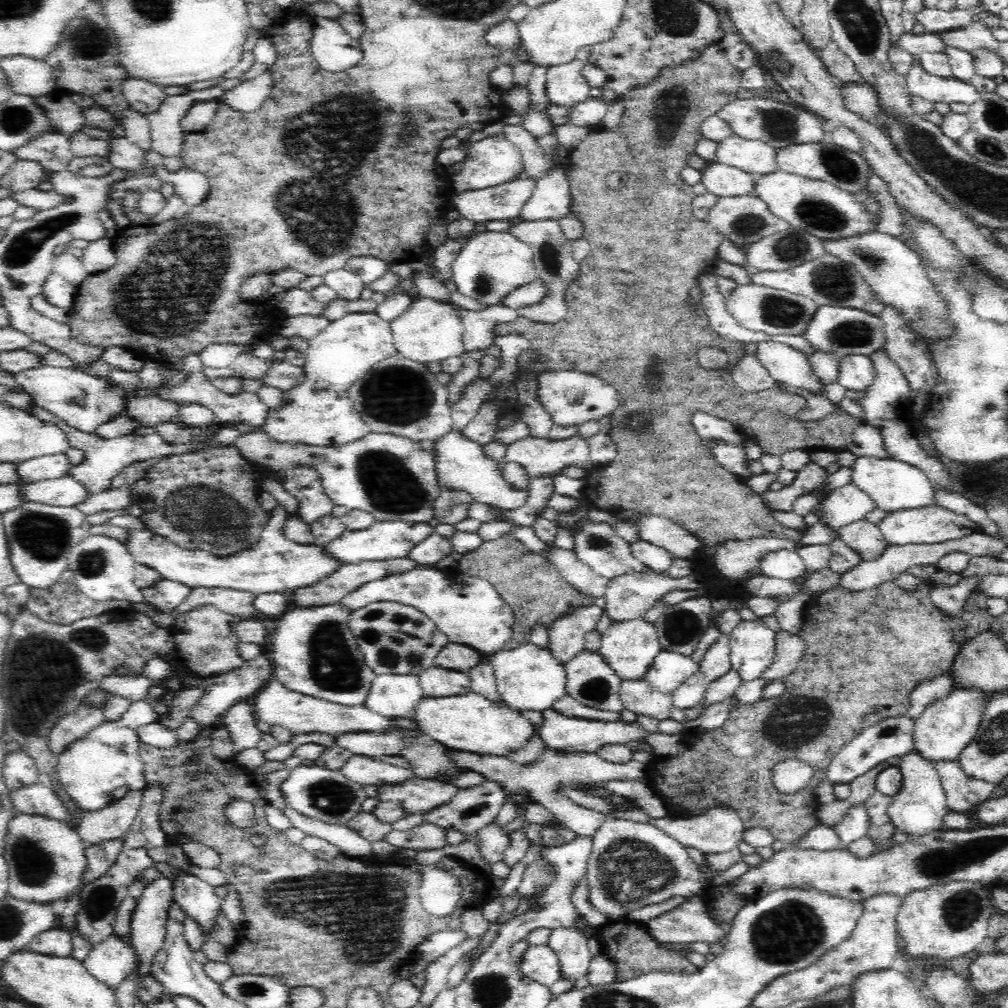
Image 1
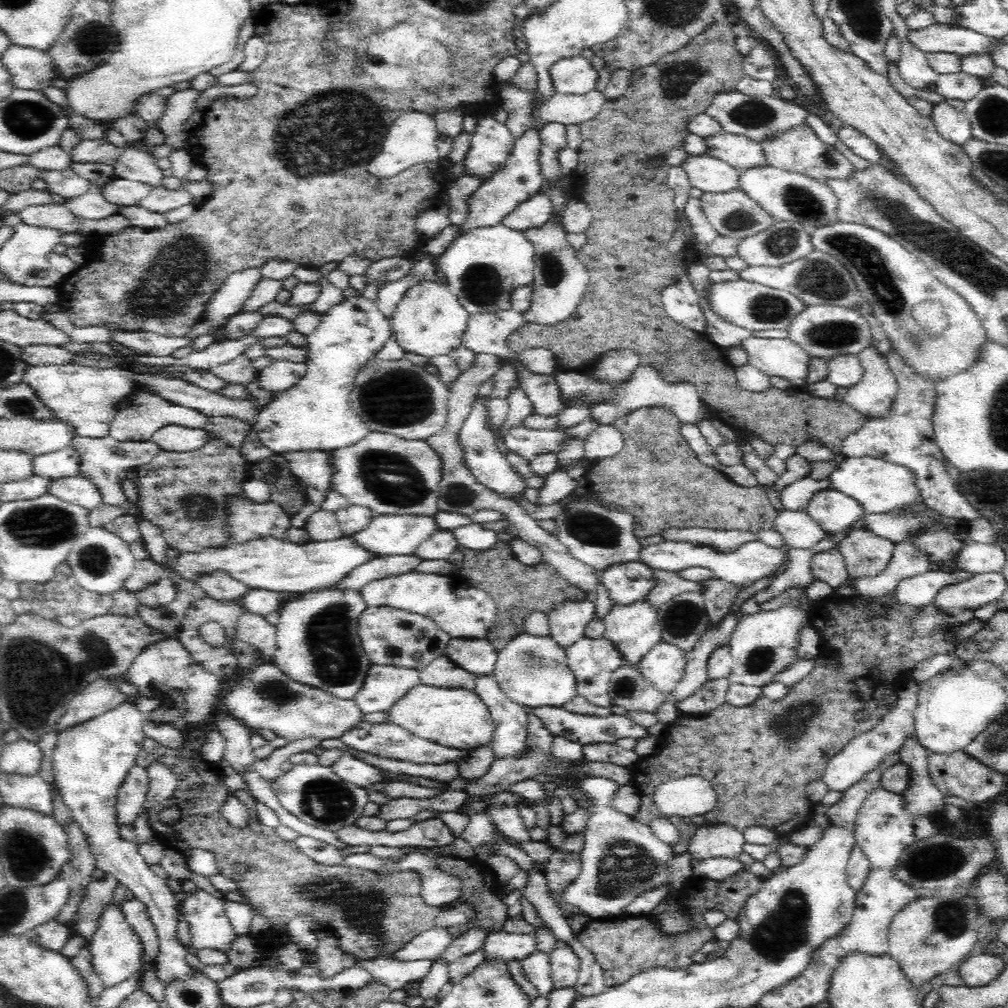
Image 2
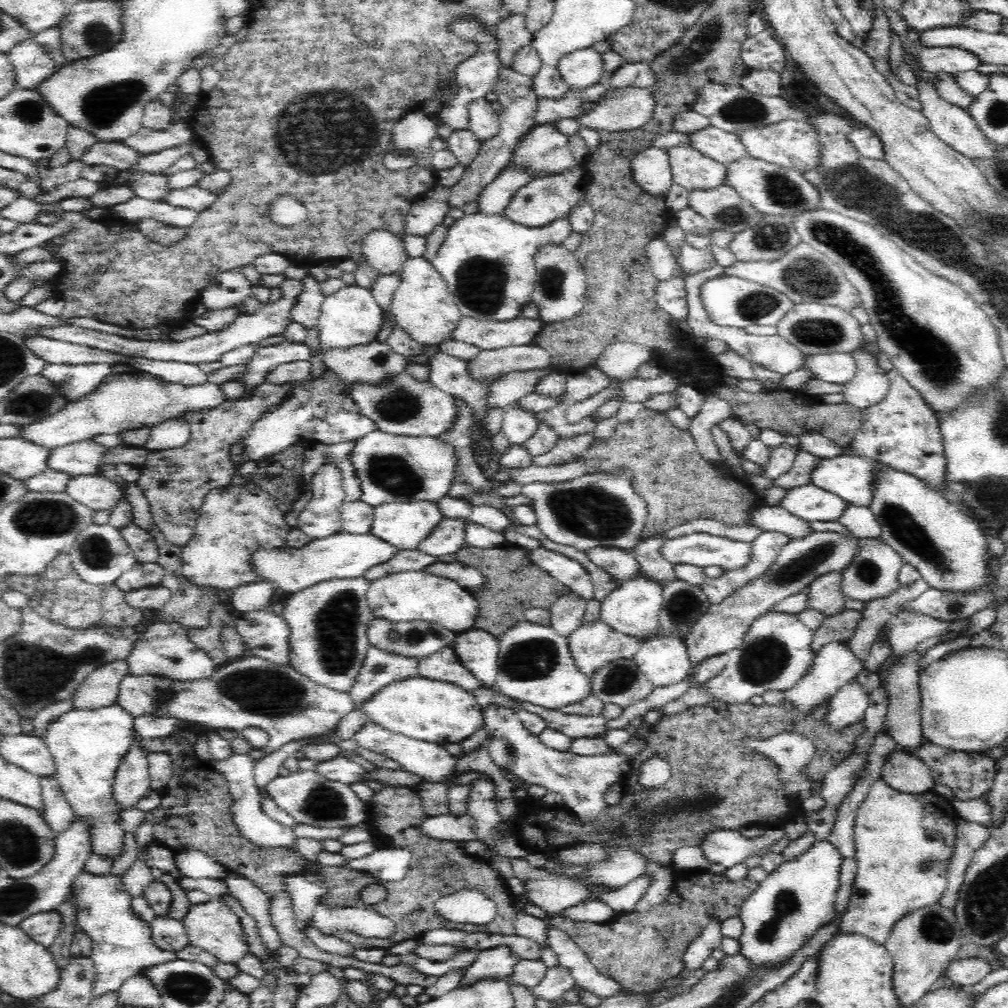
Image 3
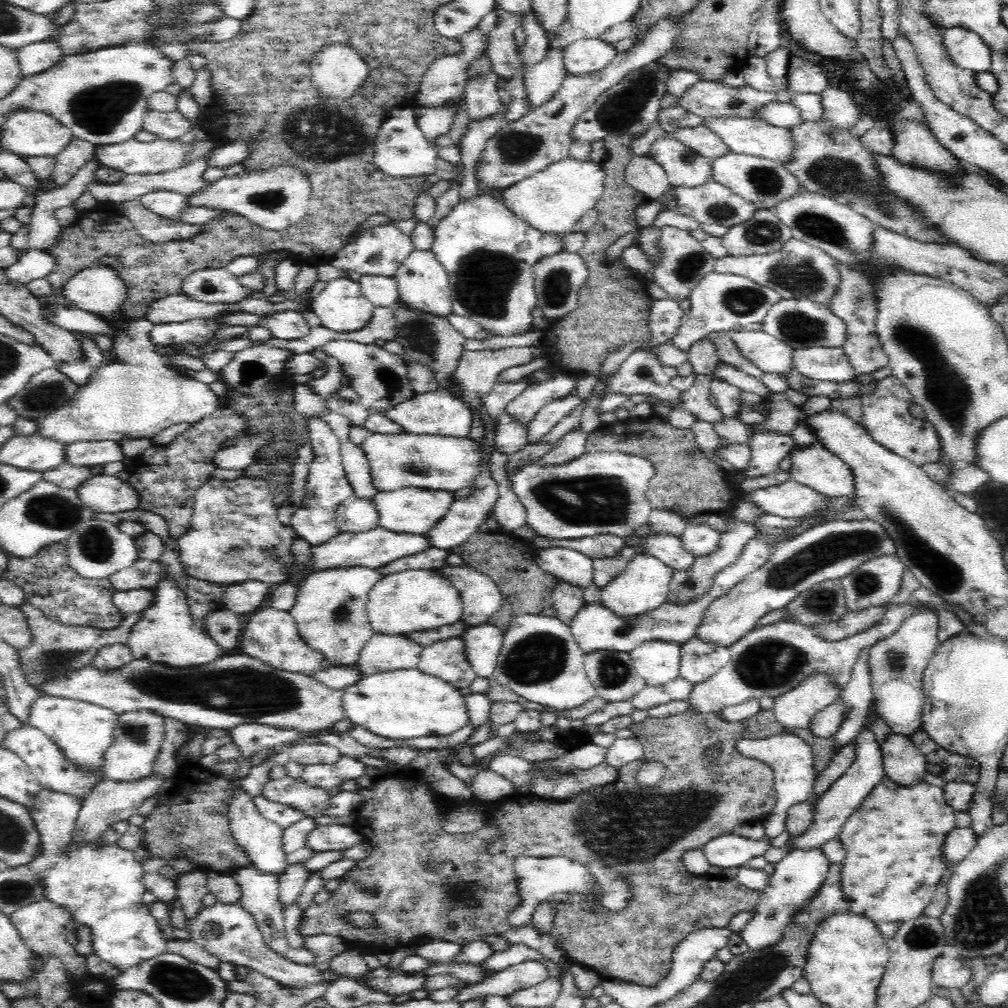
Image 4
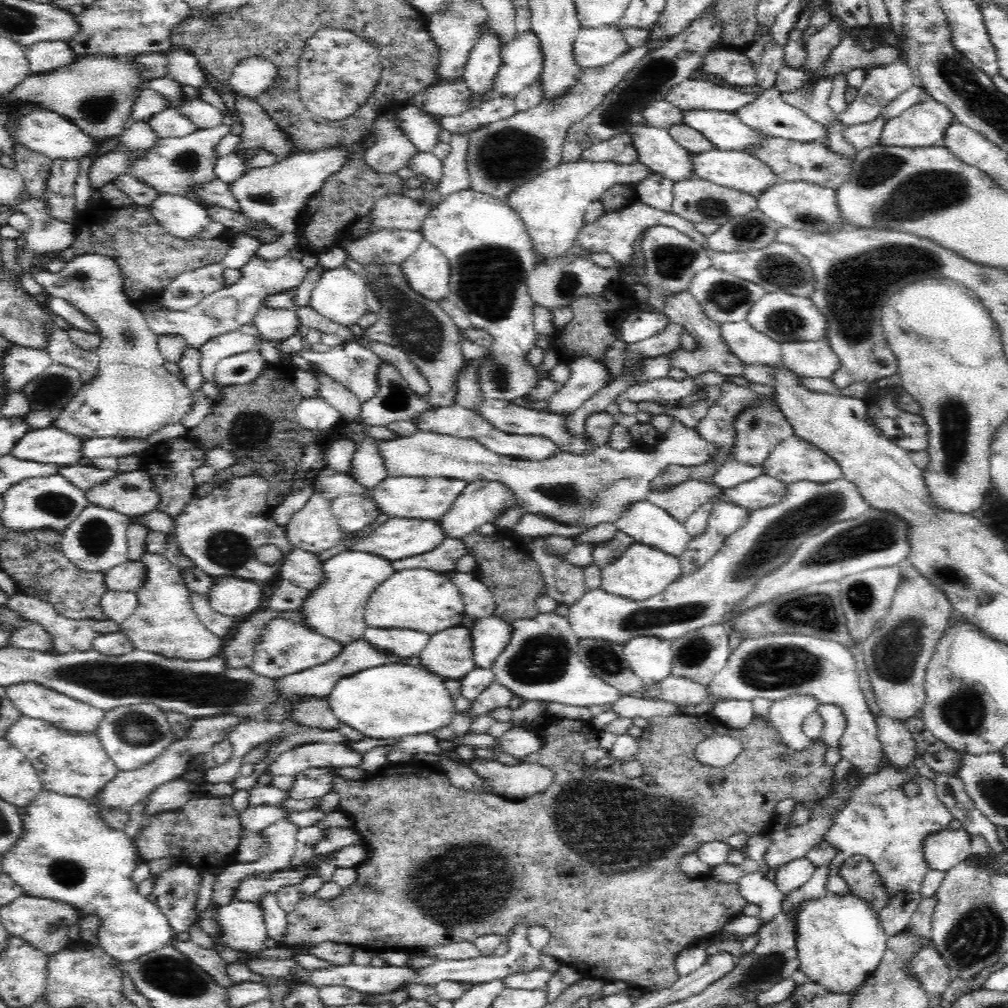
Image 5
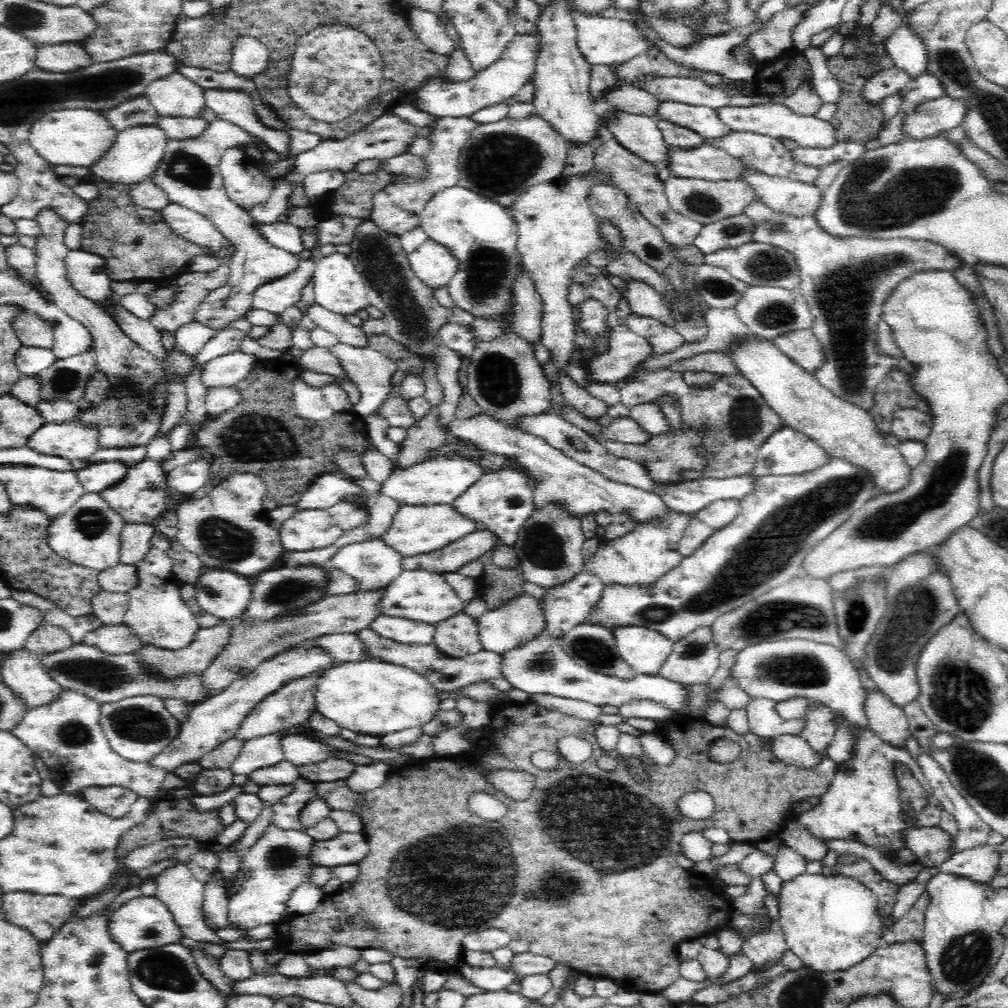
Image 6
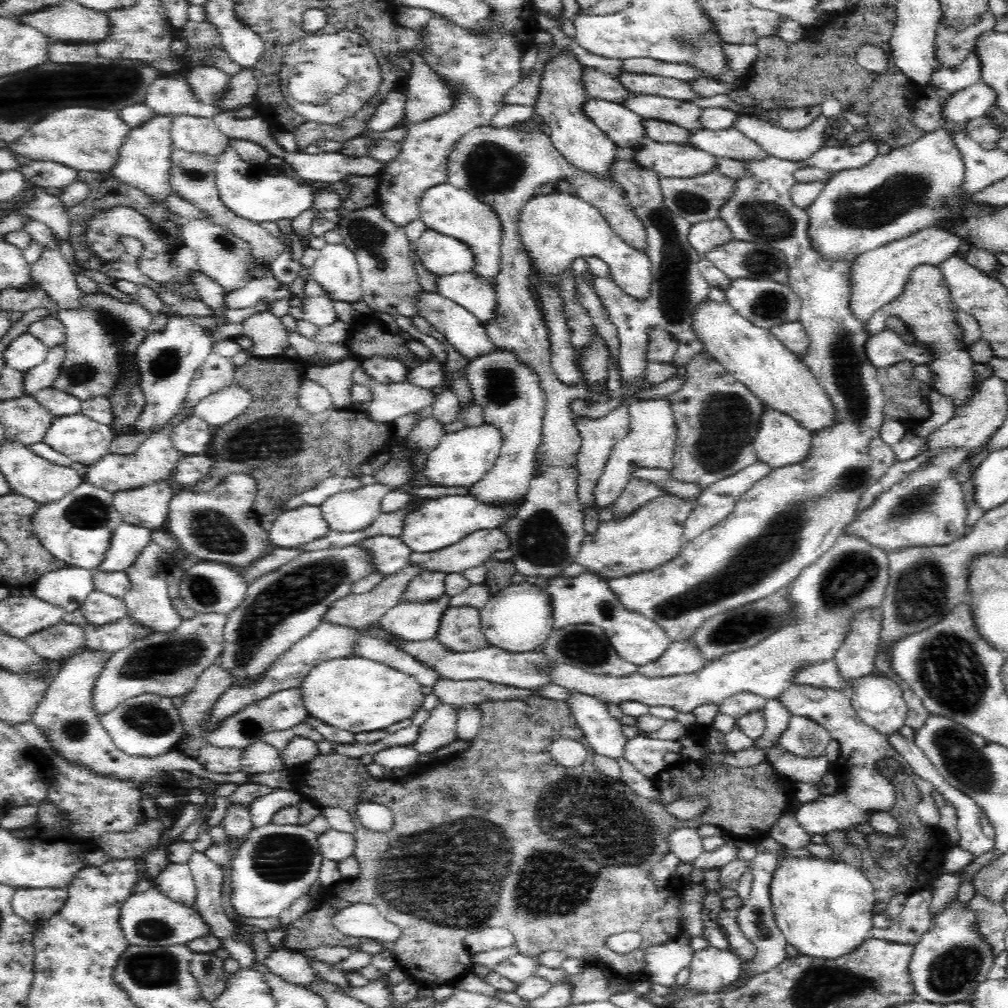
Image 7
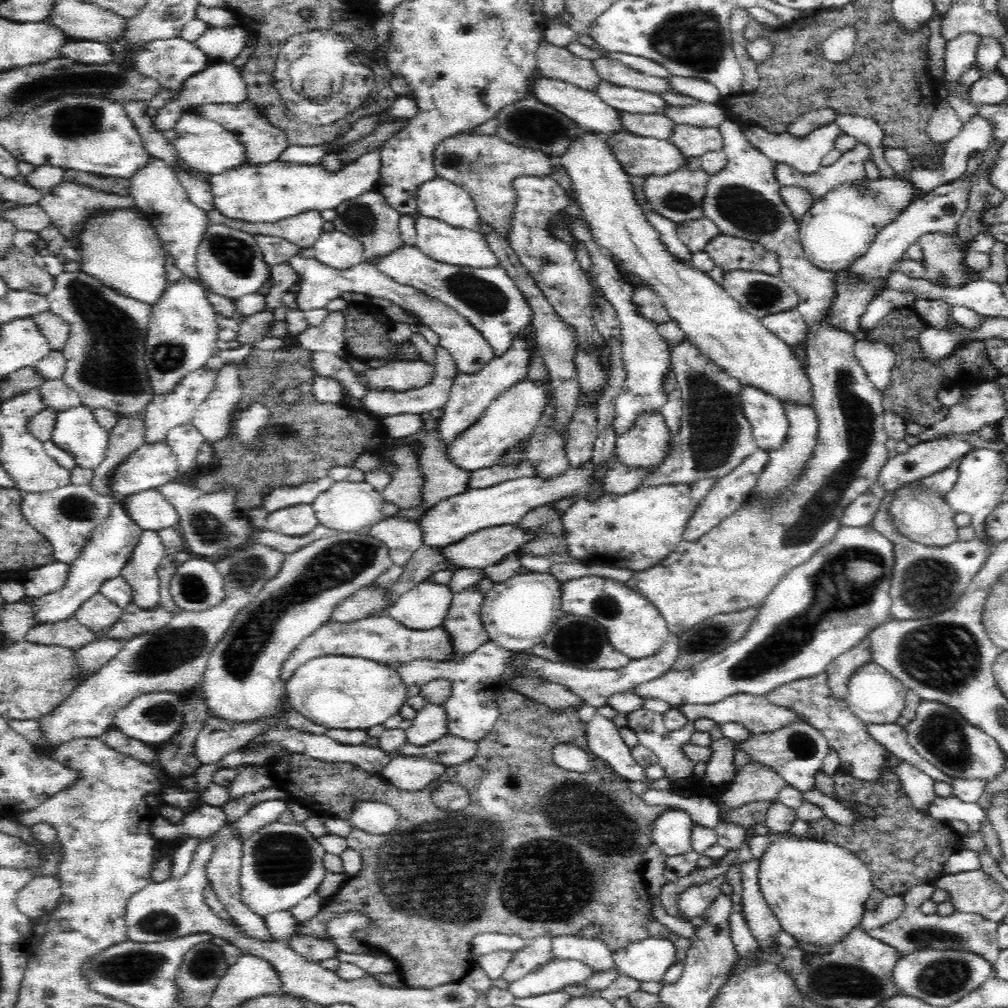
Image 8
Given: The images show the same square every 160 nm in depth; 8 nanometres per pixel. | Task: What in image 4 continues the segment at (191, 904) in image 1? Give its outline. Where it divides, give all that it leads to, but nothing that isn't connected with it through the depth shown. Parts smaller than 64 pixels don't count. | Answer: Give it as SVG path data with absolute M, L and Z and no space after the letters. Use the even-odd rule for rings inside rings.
M216 902L212 906L202 907L193 917L187 919L185 928L190 933L192 942L201 946L203 950L206 950L221 962L257 970L286 988L301 989L322 979L331 983L336 977L341 976L332 970L320 974L316 964L294 963L274 952L264 942L252 916L239 903L224 904Z

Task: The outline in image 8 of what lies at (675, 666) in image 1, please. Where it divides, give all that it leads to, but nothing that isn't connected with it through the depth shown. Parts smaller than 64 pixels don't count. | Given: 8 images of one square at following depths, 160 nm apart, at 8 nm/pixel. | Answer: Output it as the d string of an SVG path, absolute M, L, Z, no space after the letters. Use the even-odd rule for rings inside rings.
M584 576L561 583L560 610L563 616L586 617L599 622L606 631L609 643L631 660L656 654L671 634L667 622L655 606L627 589L625 583L599 576Z

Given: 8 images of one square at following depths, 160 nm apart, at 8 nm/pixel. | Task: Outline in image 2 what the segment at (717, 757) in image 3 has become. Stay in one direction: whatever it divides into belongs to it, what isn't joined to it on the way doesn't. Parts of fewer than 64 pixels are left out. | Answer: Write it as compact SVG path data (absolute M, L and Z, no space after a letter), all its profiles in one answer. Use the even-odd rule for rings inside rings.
M895 592L881 597L863 597L856 594L842 598L841 595L832 594L815 601L808 614L808 624L819 634L821 650L815 657L812 672L804 680L794 684L782 699L770 699L761 693L758 700L750 706L734 707L725 703L710 715L685 714L665 726L660 737L660 752L639 758L630 770L632 783L637 788L641 801L640 810L632 818L647 826L655 819L665 818L665 813L659 810L654 801L656 787L671 778L696 775L712 783L717 794L717 804L714 810L706 814L667 817L670 823L680 828L679 840L672 844L679 856L688 851L693 830L704 824L732 824L740 832L747 826L766 826L780 837L787 837L795 830L810 824L815 804L806 796L806 788L810 782L823 776L828 761L838 755L850 740L875 728L894 709L898 703L898 691L905 686L910 670L916 669L920 662L932 656L953 654L954 644L946 640L947 634L954 633L957 642L965 641L982 630L986 623L975 616L956 628L940 625L930 630L930 634L921 635L916 633L913 625L922 610L923 606L901 603ZM862 710L868 711L869 718L858 721L855 715Z

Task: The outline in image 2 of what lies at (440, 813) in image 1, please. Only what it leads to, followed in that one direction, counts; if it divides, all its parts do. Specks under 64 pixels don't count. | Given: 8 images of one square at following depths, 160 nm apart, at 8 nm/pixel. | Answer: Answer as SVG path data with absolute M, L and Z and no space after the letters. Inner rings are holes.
M533 712L529 714L528 724L528 736L526 736L526 750L524 750L524 754L512 758L511 761L507 761L504 757L495 757L488 772L482 778L470 782L470 784L463 789L467 794L468 802L466 802L464 808L456 814L464 815L468 817L469 820L474 816L487 814L491 808L490 798L492 798L492 796L496 796L496 794L508 790L511 784L528 778L534 778L534 776L538 776L538 774L557 776L566 780L573 779L574 777L584 778L584 776L605 777L618 782L620 786L632 781L632 775L629 769L625 766L612 764L612 762L586 761L586 763L580 765L575 764L574 766L570 766L566 764L566 766L564 766L562 762L557 762L556 758L551 756L554 737L552 737L550 732L546 731L544 723L540 721Z

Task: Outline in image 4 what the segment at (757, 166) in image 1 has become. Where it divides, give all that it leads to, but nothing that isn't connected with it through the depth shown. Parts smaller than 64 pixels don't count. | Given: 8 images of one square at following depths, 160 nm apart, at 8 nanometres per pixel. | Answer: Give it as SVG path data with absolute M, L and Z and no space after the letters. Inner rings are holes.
M705 124L694 128L678 129L673 133L673 138L711 160L732 152L732 149L724 143L722 137Z

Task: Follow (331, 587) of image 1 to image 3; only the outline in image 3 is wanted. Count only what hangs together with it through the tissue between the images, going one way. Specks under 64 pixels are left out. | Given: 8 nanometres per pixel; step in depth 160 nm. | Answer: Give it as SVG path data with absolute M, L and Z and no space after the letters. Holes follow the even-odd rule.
M418 549L399 550L386 562L378 563L376 566L369 568L363 574L363 577L372 582L391 574L423 570L425 566L434 564L436 561L438 561L438 558L428 556Z

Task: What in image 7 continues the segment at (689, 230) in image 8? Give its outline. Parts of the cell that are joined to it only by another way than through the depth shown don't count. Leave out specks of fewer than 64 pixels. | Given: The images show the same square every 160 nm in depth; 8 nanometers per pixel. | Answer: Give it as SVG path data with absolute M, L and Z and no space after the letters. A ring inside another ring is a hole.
M716 218L694 225L688 240L703 255L718 245L734 240L734 234L722 218Z

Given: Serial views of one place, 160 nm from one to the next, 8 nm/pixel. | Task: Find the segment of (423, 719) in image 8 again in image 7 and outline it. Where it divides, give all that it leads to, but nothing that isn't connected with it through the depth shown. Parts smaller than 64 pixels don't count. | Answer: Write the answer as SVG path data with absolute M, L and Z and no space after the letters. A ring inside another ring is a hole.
M446 704L432 711L430 719L422 724L423 728L416 742L412 744L413 748L420 754L434 754L458 741L458 716L457 708Z

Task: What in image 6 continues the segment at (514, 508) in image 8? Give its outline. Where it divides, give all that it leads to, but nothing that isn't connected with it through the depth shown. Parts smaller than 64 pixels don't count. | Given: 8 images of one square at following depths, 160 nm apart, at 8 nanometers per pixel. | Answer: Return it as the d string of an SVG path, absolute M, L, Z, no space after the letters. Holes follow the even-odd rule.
M400 505L394 520L380 539L386 546L406 558L438 550L474 530L476 530L476 522L460 516L453 506Z

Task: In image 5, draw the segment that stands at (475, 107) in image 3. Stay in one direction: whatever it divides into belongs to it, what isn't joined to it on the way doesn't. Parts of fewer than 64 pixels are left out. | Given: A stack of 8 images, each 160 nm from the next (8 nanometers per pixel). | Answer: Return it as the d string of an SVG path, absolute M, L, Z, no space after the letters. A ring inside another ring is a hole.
M487 23L488 28L484 32L484 36L478 40L478 44L474 46L470 58L468 58L468 64L465 68L465 78L464 81L469 91L473 96L479 96L479 98L488 98L494 94L494 84L496 84L496 76L500 72L500 66L502 66L501 52L502 47L501 42L498 37L489 28L489 23Z

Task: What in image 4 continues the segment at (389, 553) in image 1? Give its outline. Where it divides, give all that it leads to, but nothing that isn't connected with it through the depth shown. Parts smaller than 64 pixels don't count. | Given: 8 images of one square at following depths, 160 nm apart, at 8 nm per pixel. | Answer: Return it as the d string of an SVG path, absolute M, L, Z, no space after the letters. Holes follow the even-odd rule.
M402 489L390 493L378 493L373 499L379 512L379 526L396 534L427 534L438 524L454 502L452 492L428 489Z

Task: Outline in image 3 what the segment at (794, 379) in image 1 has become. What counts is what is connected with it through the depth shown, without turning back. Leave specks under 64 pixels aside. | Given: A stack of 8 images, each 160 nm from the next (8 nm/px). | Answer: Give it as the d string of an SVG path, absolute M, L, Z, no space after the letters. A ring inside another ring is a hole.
M714 266L708 268L702 272L696 272L692 275L686 275L686 291L688 291L688 320L687 324L693 331L693 336L702 337L704 334L711 339L720 340L730 350L744 356L744 358L753 362L753 364L759 364L760 366L769 368L770 370L782 373L790 374L795 370L804 369L804 362L806 362L806 355L794 344L787 342L782 336L756 336L752 334L746 334L743 329L724 327L716 325L712 322L706 322L705 311L703 308L703 302L701 299L701 288L700 285L707 280L712 280L715 277L725 276L727 268L722 266Z

